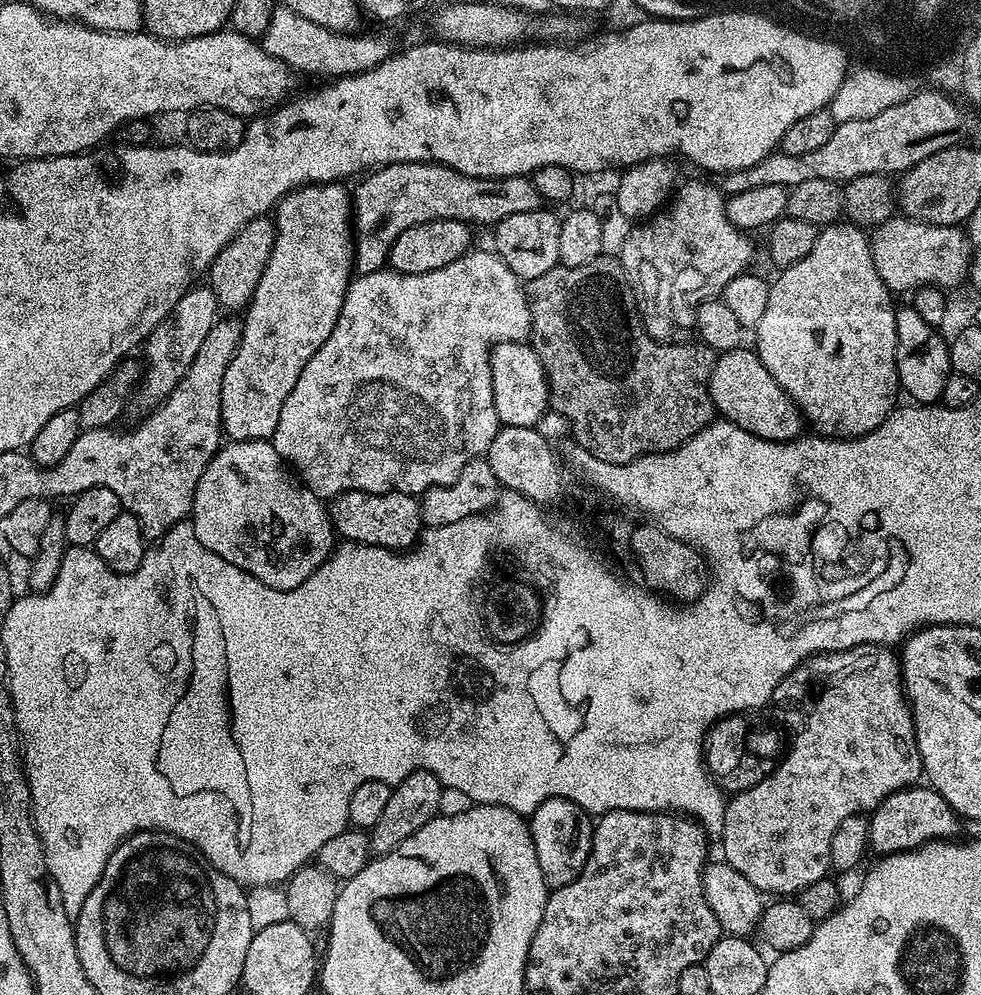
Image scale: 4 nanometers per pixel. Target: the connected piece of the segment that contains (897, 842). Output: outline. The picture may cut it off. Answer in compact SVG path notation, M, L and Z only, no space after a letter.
M931 786L903 788L885 798L871 813L868 821L869 849L880 856L891 852L908 852L930 840L951 840L957 835L961 817Z

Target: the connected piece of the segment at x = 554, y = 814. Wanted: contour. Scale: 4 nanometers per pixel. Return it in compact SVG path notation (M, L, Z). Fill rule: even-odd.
M550 798L538 806L530 817L530 827L534 838L534 850L538 854L538 866L542 866L542 878L548 883L549 889L561 888L578 879L584 873L586 858L592 849L592 829L594 820L587 812L583 812L574 802L566 798Z

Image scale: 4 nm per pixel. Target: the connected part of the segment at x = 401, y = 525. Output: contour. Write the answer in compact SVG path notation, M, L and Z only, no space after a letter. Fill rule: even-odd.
M344 492L331 501L330 515L337 537L344 536L340 538L357 544L389 548L392 552L411 549L419 541L422 531L420 500L401 492Z

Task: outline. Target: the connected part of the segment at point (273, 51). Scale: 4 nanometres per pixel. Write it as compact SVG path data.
M278 6L270 18L270 26L266 26L262 47L266 54L278 58L278 62L296 74L309 72L312 76L324 76L320 78L357 76L366 70L374 70L394 52L386 37L360 35L331 32L318 26L318 22L310 22L310 18L302 18L302 14L294 14L294 10Z

